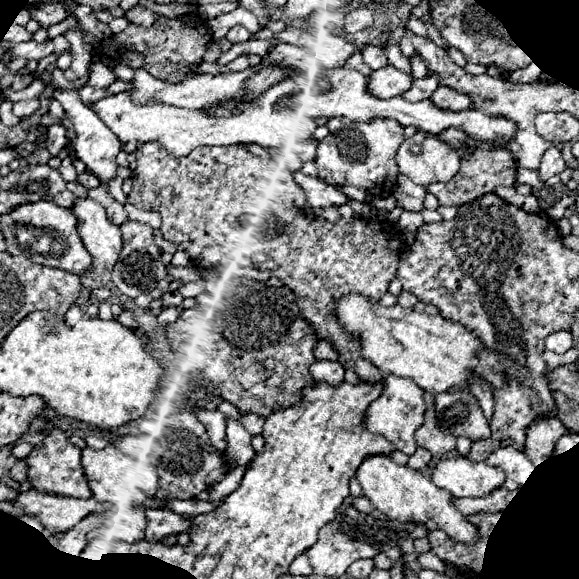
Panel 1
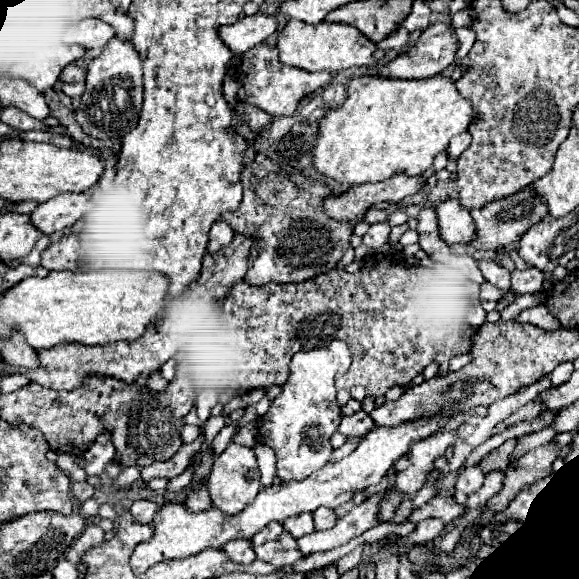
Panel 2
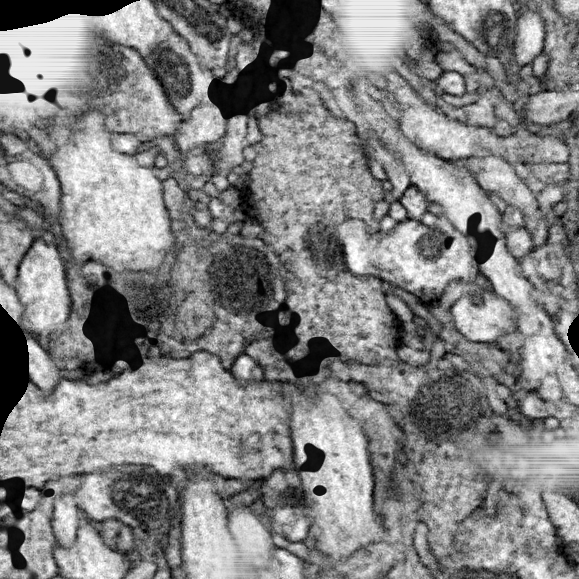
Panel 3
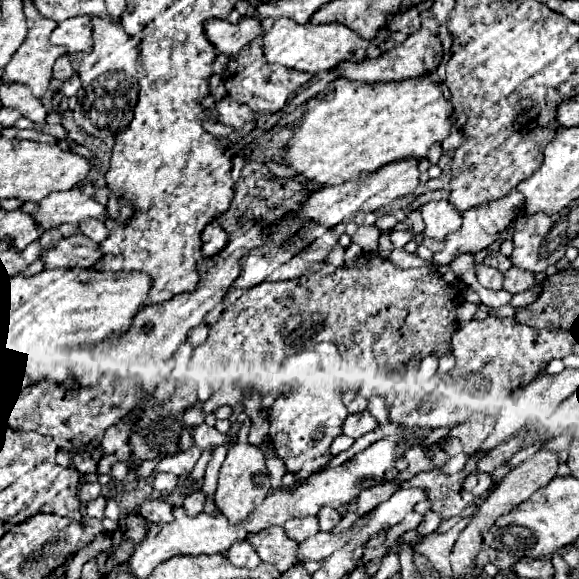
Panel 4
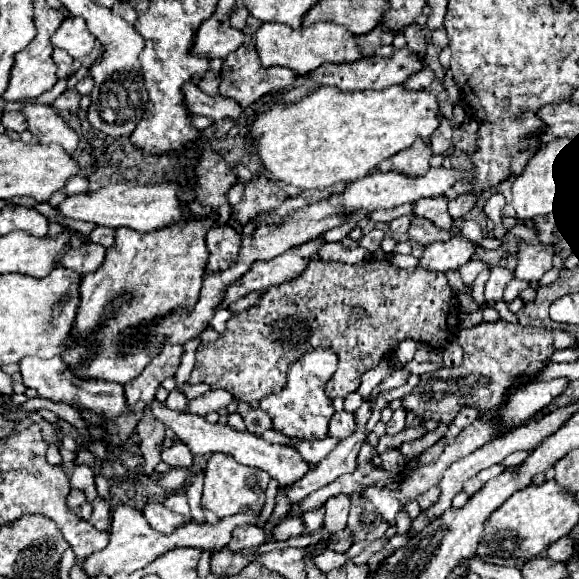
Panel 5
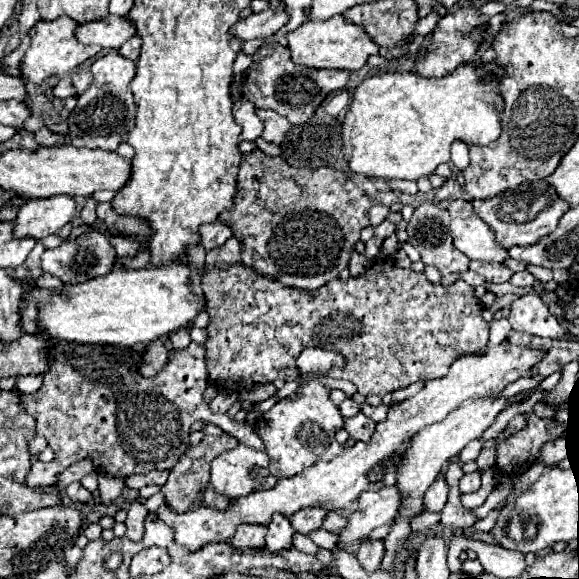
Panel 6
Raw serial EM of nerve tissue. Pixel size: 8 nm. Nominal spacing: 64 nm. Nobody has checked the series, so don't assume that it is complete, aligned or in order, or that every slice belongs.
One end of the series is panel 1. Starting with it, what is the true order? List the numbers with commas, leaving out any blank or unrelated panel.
1, 6, 3, 2, 4, 5

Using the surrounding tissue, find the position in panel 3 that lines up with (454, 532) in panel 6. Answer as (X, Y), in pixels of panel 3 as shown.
(505, 91)

